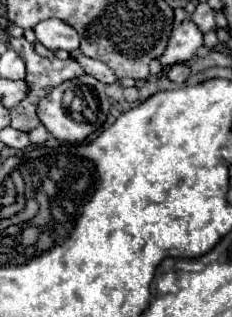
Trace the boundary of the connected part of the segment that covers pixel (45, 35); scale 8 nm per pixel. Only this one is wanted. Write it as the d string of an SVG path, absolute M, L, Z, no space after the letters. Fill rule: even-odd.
M45 19L35 27L35 37L41 45L45 45L51 51L65 49L65 51L75 51L79 47L79 37L77 31L63 21L57 19Z

